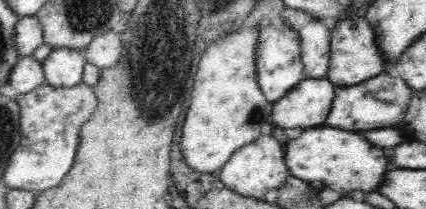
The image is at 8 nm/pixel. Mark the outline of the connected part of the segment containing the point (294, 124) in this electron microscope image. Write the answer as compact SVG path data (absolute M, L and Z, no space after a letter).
M303 78L273 103L272 124L281 129L300 128L303 131L322 127L330 112L335 88L328 78Z

